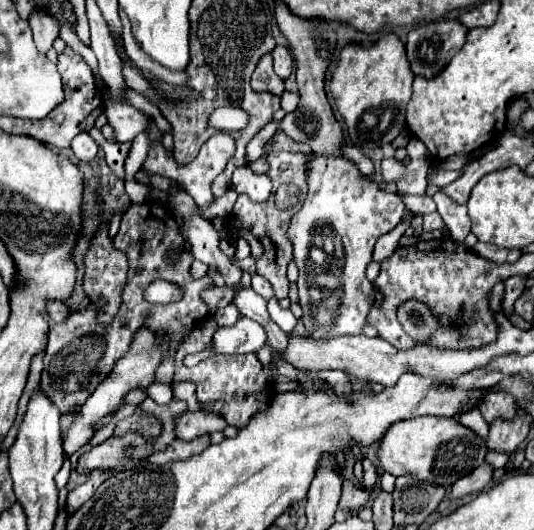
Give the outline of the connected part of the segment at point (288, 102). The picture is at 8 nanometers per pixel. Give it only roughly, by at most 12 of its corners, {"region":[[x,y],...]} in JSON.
{"region":[[285,90],[280,96],[280,106],[285,112],[297,108],[299,96]]}

